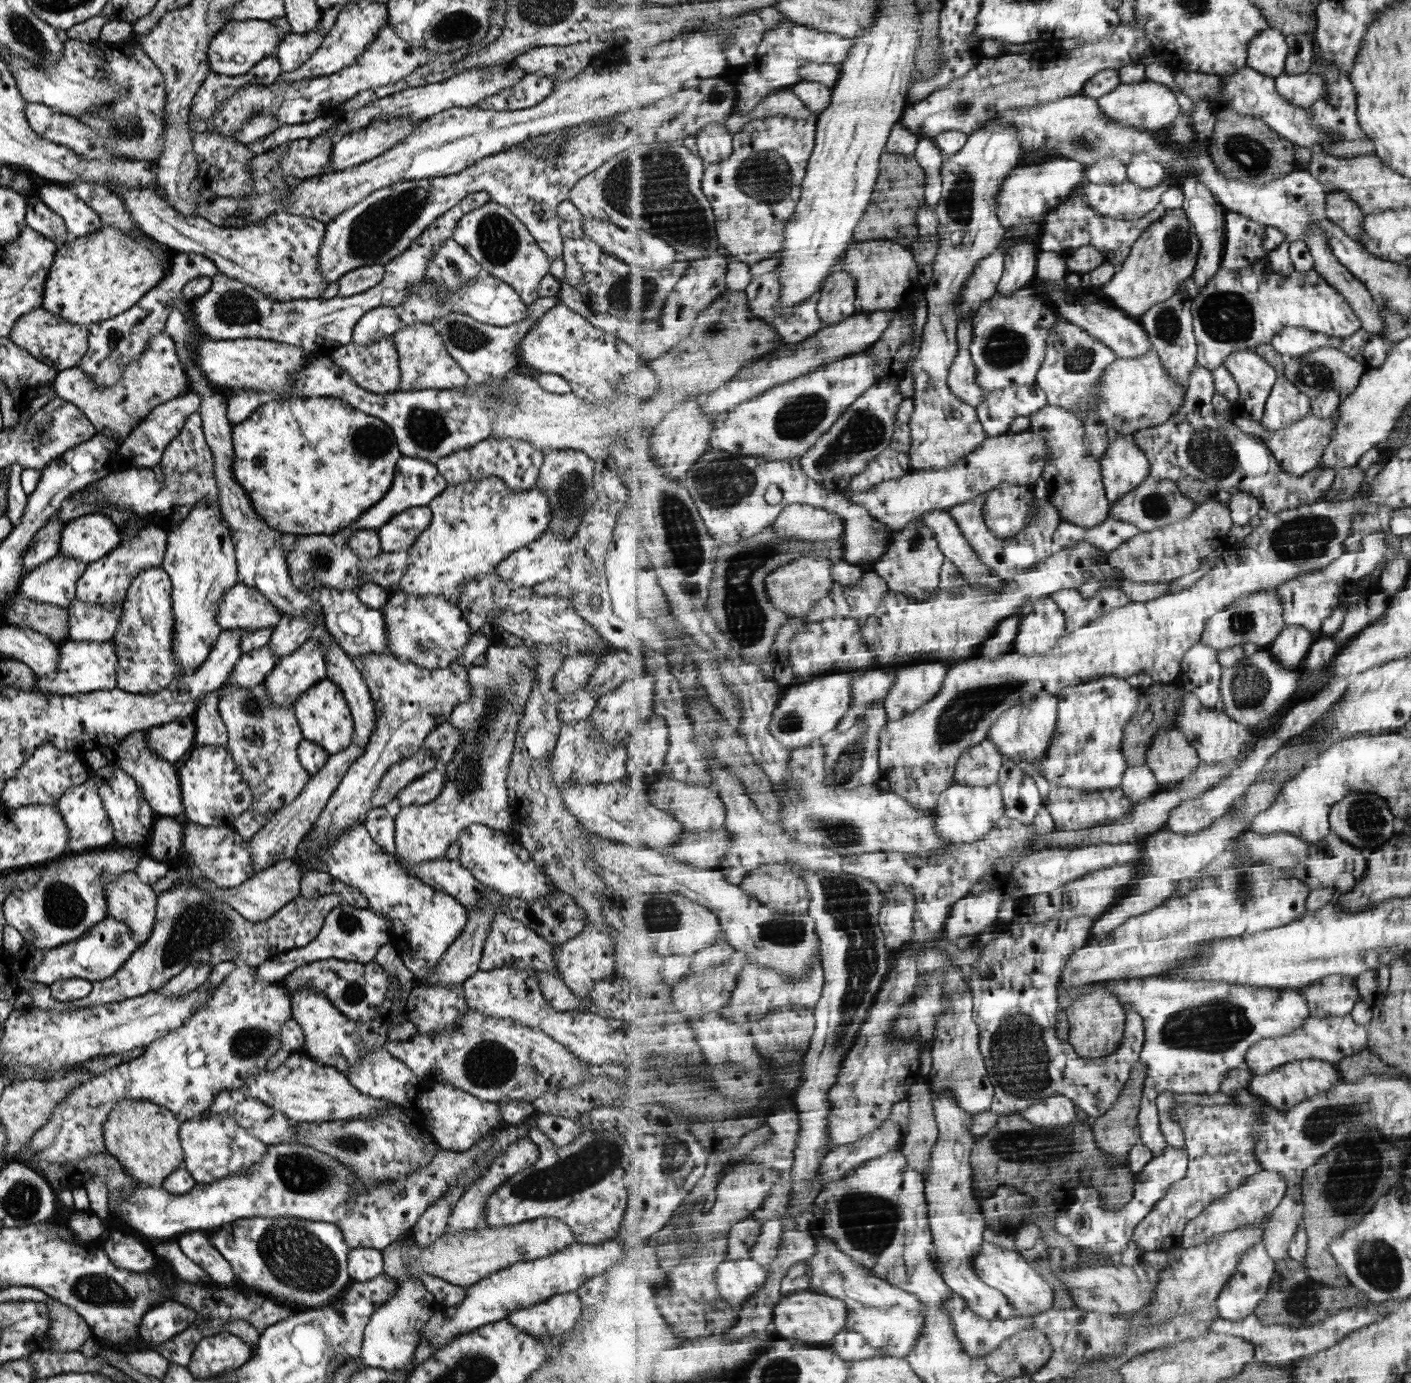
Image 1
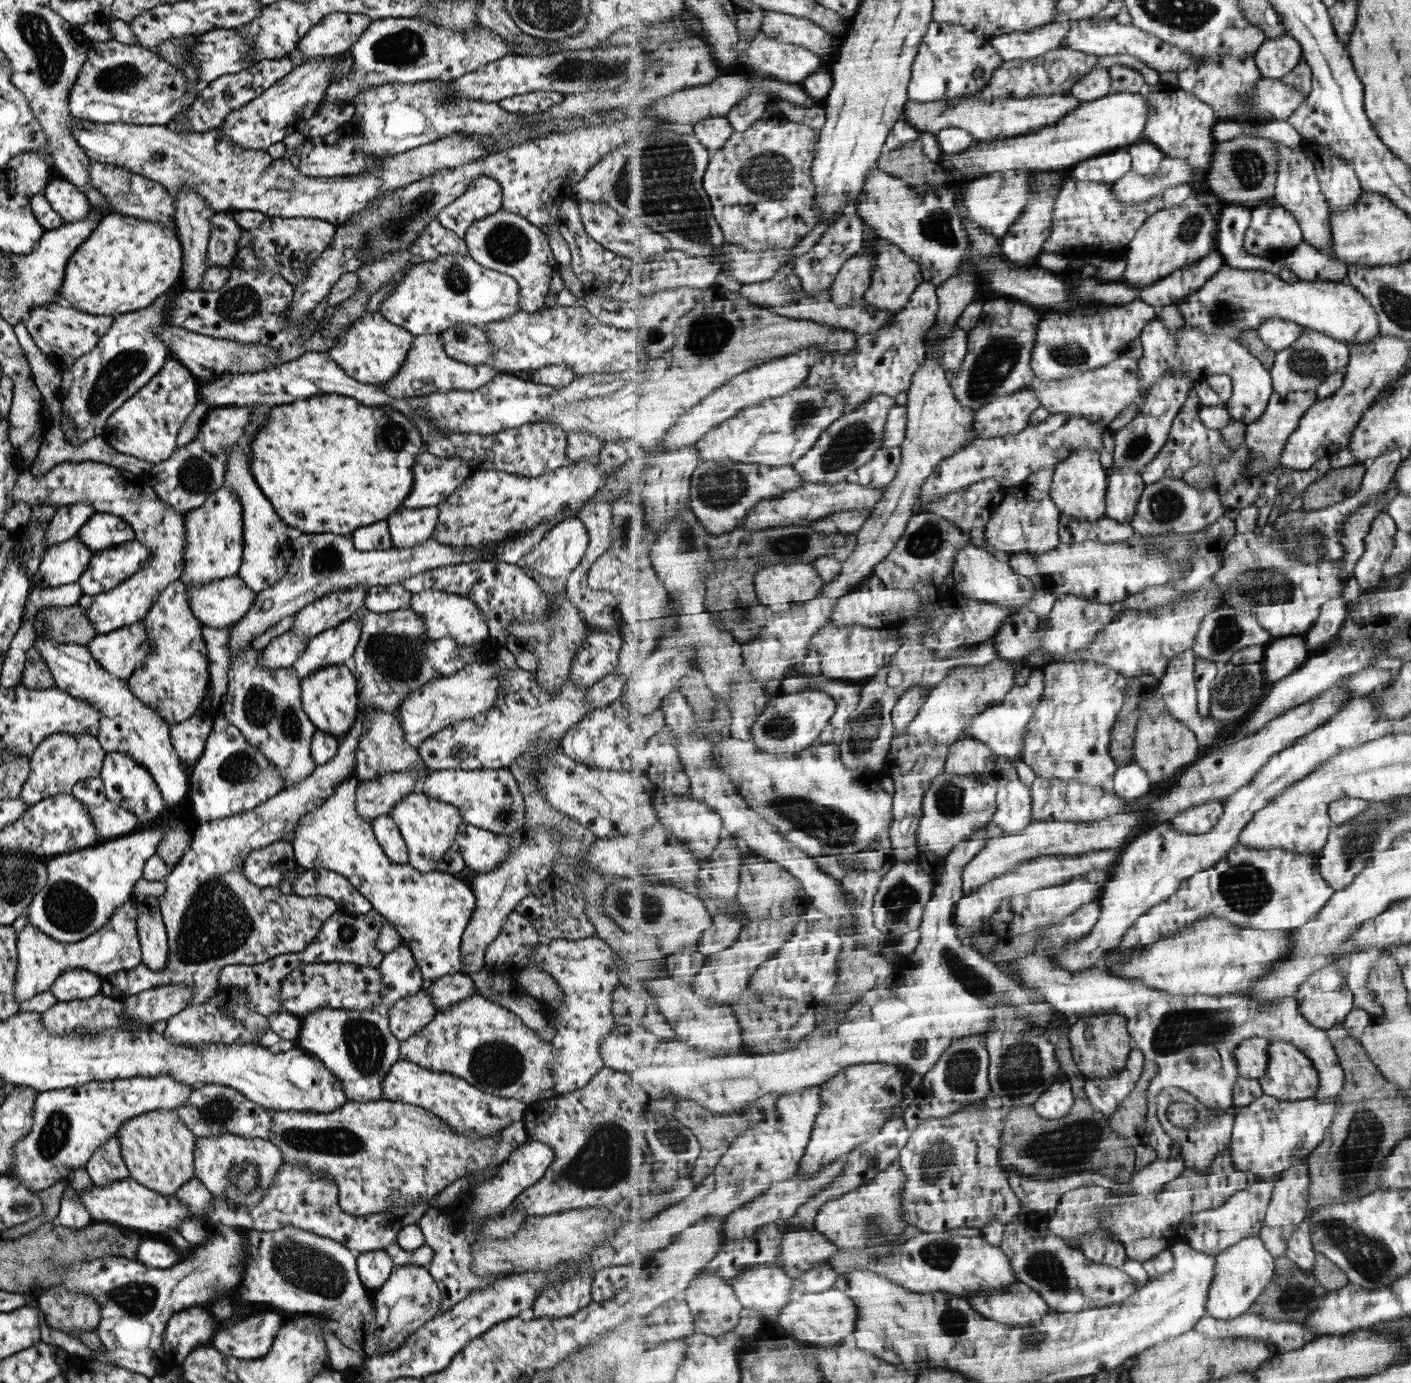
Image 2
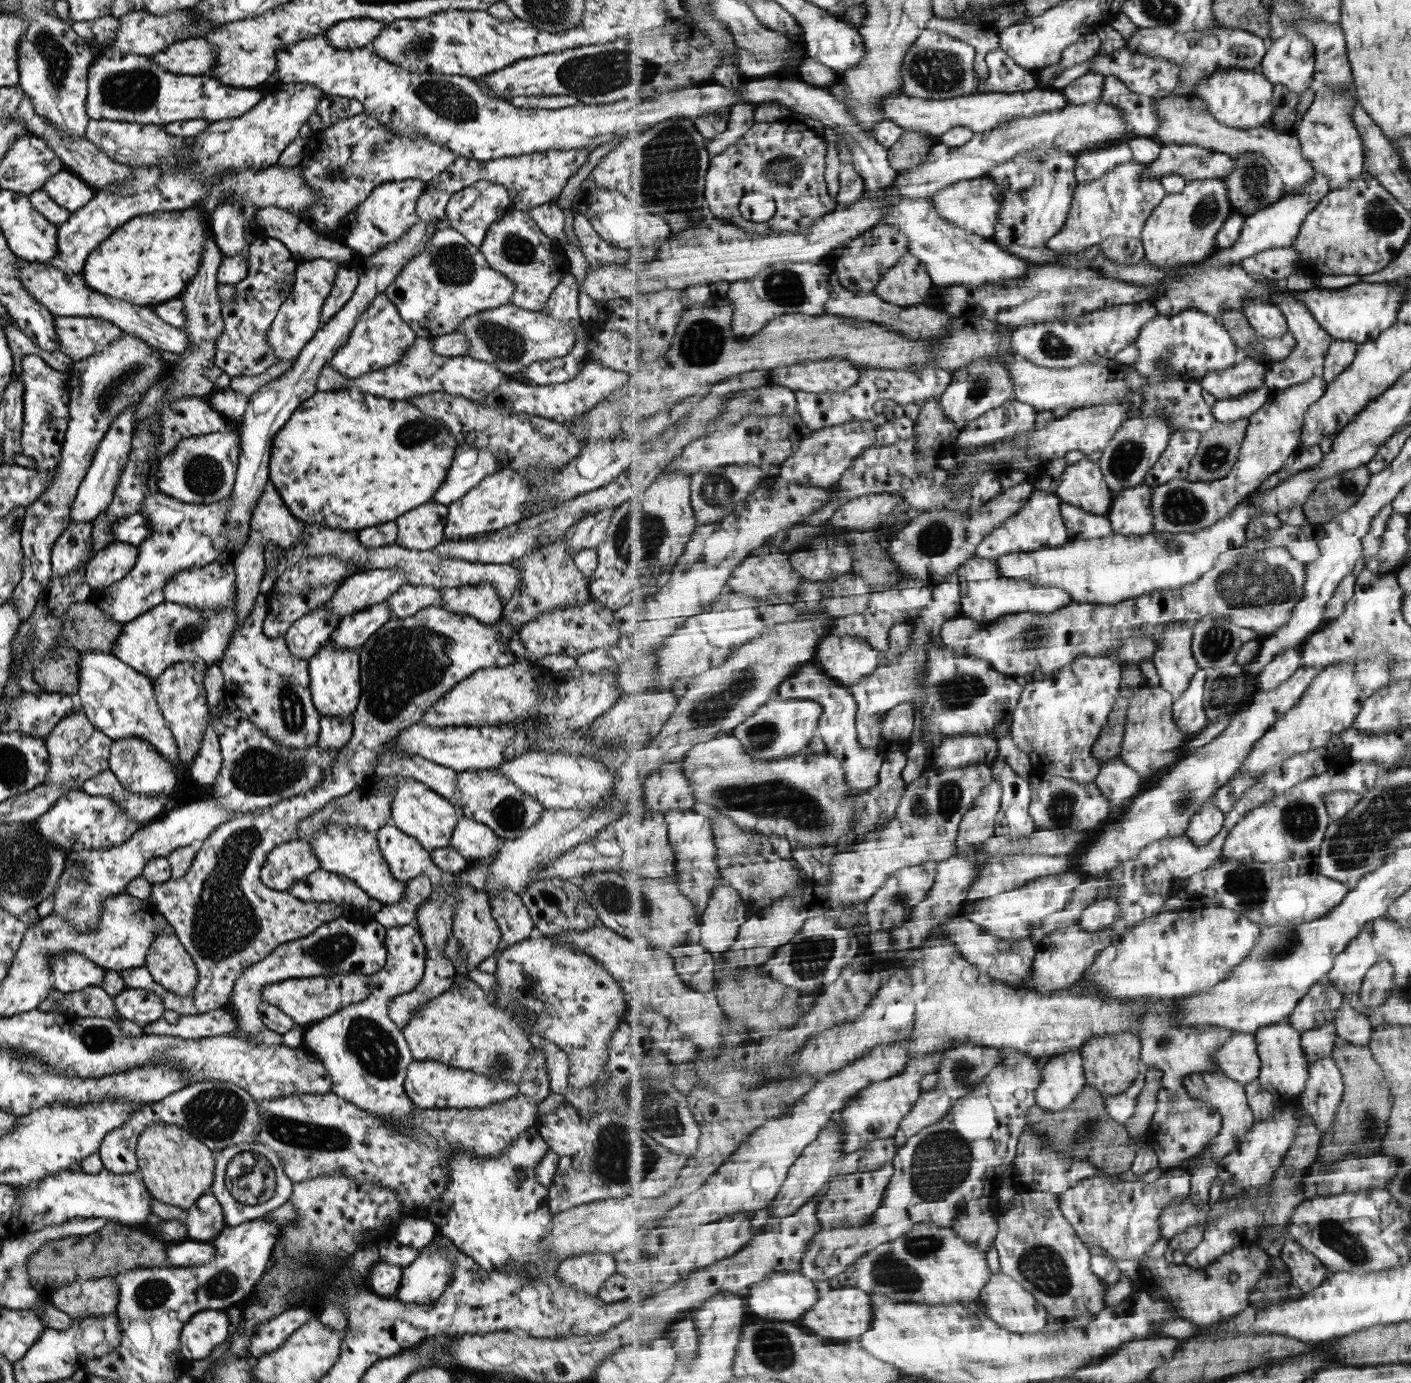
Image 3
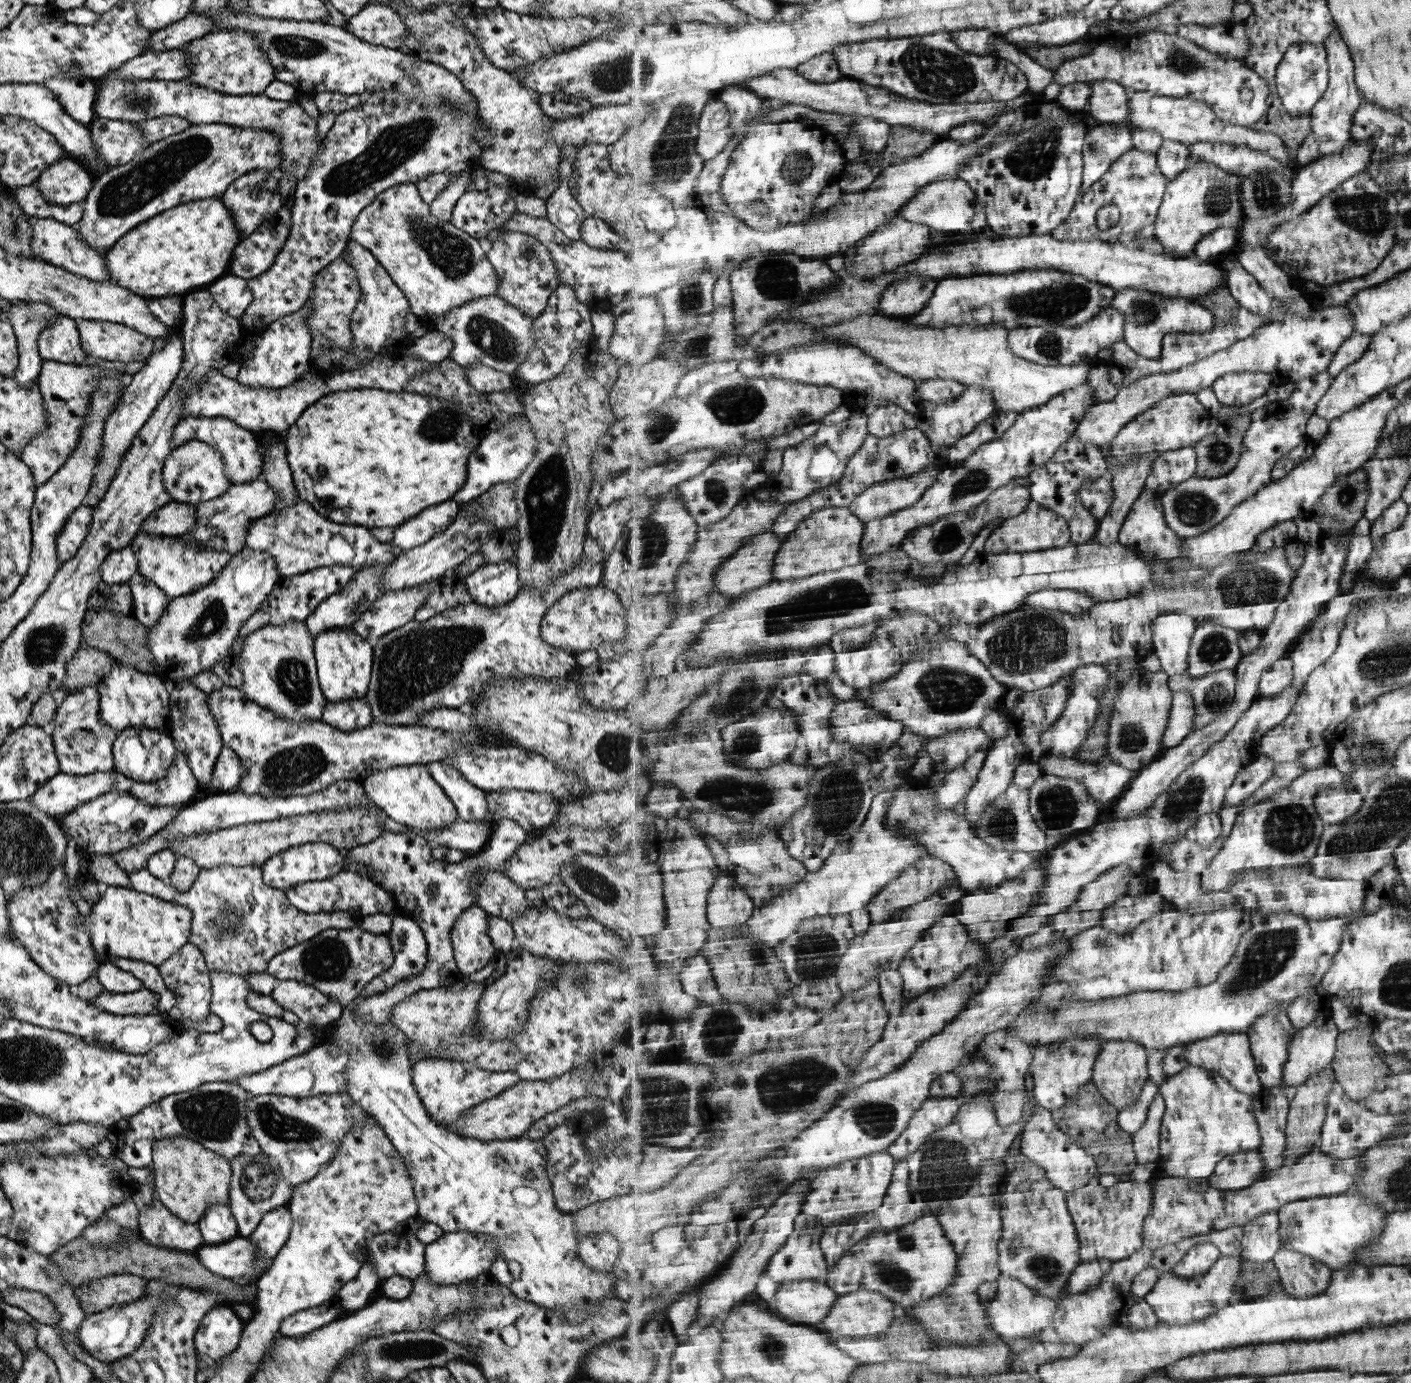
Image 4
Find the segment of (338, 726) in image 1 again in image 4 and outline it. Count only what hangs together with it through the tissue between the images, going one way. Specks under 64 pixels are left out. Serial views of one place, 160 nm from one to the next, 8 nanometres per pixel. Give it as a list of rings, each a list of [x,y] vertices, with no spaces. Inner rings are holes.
[[[350,626],[325,629],[312,637],[315,656],[316,677],[322,695],[328,702],[343,702],[361,698],[369,682],[373,650],[371,642],[361,638]]]

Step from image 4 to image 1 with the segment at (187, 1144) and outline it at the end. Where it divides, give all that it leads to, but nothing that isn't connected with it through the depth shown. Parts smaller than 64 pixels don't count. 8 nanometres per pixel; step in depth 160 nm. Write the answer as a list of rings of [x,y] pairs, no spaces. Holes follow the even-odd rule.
[[[119,1099],[102,1122],[105,1151],[115,1157],[125,1172],[142,1186],[159,1184],[182,1164],[183,1155],[178,1141],[180,1123],[164,1106],[148,1100]]]

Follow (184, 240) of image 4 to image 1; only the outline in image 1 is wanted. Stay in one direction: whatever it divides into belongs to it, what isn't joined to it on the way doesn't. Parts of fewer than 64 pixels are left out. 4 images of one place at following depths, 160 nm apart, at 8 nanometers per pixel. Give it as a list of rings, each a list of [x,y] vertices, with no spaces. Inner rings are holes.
[[[103,224],[99,230],[90,235],[75,237],[58,246],[43,281],[40,307],[71,324],[90,325],[93,322],[113,318],[133,306],[167,274],[171,254],[170,250],[154,242],[152,237],[144,234],[132,238],[112,226]]]

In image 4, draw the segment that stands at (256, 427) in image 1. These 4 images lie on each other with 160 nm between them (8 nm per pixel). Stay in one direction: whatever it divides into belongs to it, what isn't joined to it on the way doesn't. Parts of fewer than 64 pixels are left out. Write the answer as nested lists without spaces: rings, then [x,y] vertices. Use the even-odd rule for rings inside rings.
[[[361,388],[329,392],[299,414],[283,438],[286,463],[296,496],[333,523],[373,527],[396,527],[429,506],[452,498],[466,475],[467,457],[481,442],[457,403],[421,396],[410,389],[386,392]]]

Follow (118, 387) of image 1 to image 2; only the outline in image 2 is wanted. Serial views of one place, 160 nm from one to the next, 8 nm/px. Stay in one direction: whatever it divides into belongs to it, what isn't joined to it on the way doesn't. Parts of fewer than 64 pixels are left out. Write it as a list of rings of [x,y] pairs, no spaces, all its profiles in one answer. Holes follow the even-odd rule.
[[[168,354],[159,372],[131,398],[127,398],[120,408],[109,414],[100,437],[116,452],[159,464],[174,453],[179,428],[198,402],[198,388],[197,379]]]

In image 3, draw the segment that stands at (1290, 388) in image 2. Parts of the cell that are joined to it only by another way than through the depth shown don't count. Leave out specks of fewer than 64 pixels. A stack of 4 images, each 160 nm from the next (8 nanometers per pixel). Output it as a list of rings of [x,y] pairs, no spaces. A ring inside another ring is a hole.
[[[1261,278],[1261,280],[1269,281],[1274,286],[1276,296],[1274,296],[1273,304],[1277,304],[1282,308],[1290,324],[1290,332],[1297,339],[1297,344],[1293,348],[1293,352],[1287,358],[1283,358],[1283,360],[1271,362],[1267,372],[1265,372],[1265,384],[1269,386],[1269,392],[1274,395],[1277,392],[1283,392],[1293,386],[1311,381],[1313,376],[1322,373],[1328,350],[1330,350],[1331,343],[1335,339],[1317,322],[1317,319],[1311,314],[1308,306],[1297,300],[1294,294],[1290,294],[1287,291],[1289,289],[1284,286],[1283,282],[1272,280],[1272,278]]]

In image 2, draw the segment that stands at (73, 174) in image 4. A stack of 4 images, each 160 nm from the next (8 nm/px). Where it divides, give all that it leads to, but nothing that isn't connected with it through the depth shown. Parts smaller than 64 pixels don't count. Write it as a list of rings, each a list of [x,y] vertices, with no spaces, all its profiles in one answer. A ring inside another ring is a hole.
[[[54,176],[49,180],[41,193],[65,223],[79,222],[90,216],[92,206],[86,196],[60,177]]]

